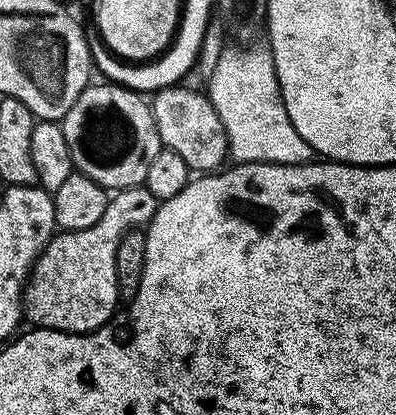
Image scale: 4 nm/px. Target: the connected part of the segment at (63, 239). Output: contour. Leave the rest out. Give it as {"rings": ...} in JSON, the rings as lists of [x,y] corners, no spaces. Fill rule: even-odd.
{"rings":[[[145,186],[124,188],[115,191],[106,201],[104,218],[96,226],[88,226],[75,232],[59,231],[38,255],[38,260],[30,270],[30,279],[26,281],[24,293],[24,316],[31,325],[40,328],[52,328],[56,332],[77,332],[85,334],[101,328],[119,307],[116,290],[116,250],[128,230],[138,230],[149,225],[156,214],[159,201]]]}

